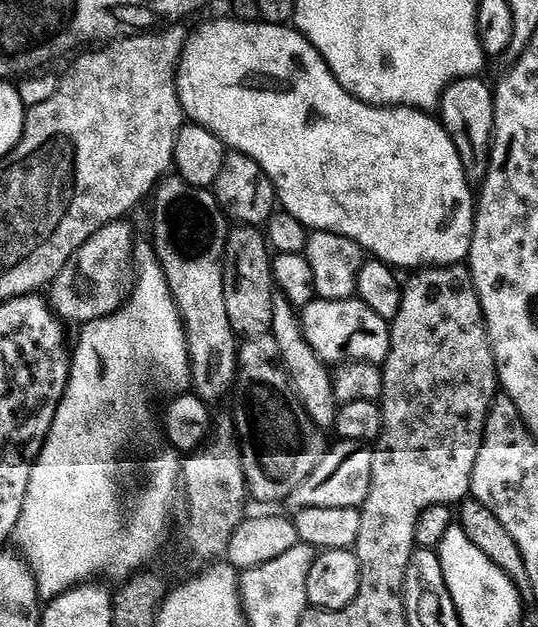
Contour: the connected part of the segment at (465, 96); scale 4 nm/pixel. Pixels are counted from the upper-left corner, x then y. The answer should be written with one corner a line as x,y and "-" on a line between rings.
475,75
452,80
445,88
439,105
441,125
449,132
451,142
455,142
455,150
459,150
463,170
473,182
484,181
489,169
489,152
493,148
494,89
490,85
488,88
481,79
480,75

